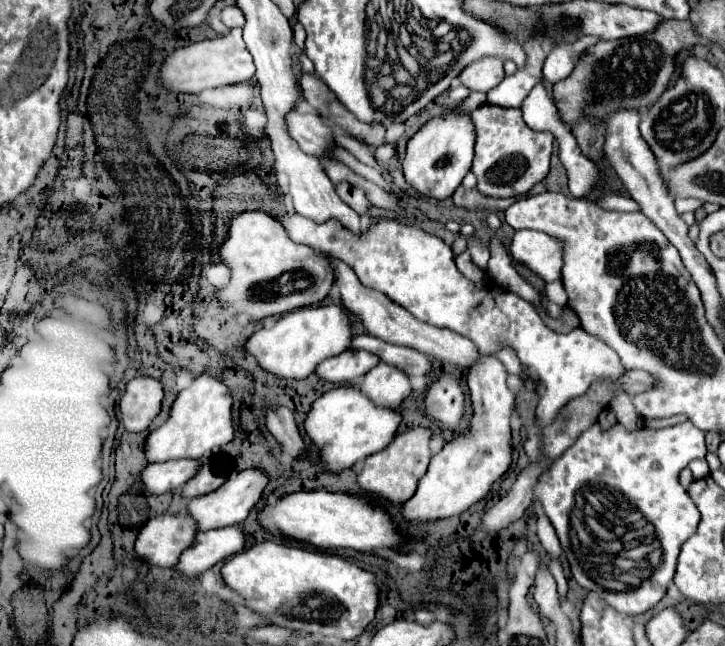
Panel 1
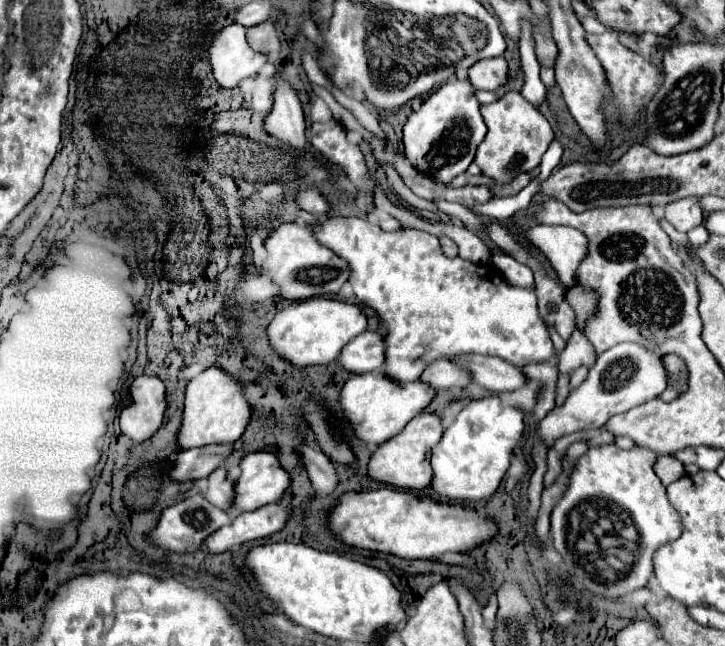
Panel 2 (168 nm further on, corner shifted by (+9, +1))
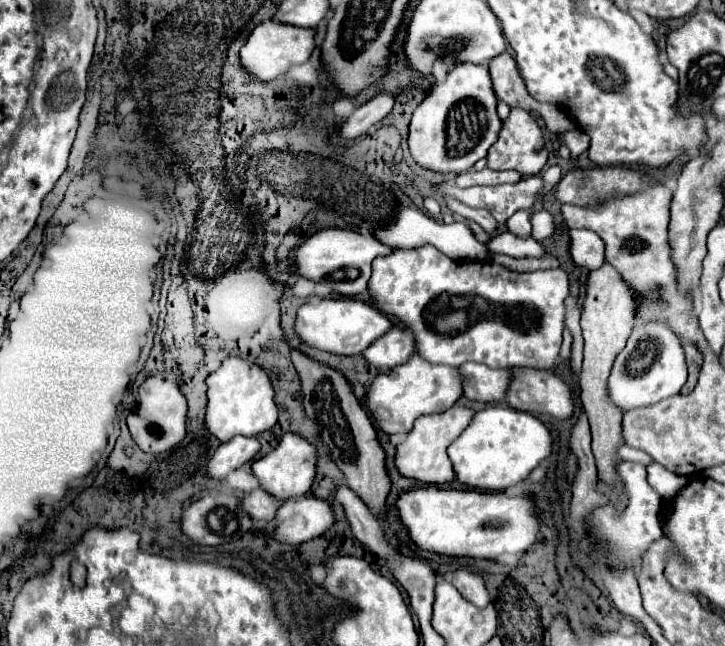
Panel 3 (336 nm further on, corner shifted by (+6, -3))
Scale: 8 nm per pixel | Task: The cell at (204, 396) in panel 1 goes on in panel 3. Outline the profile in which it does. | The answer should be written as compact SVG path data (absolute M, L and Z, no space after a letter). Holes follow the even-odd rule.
M238 357L226 359L212 375L206 379L206 415L204 425L212 437L220 443L230 441L234 435L254 437L270 429L278 421L278 411L274 405L274 389L270 377L254 363L246 363Z

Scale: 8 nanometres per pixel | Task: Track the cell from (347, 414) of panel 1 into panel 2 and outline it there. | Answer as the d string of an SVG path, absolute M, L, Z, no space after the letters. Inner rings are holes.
M383 371L355 375L341 389L343 413L353 425L357 437L363 439L369 447L381 445L393 435L397 435L415 415L419 415L433 401L433 397L435 397L435 389L431 385L425 385L423 381L399 385Z

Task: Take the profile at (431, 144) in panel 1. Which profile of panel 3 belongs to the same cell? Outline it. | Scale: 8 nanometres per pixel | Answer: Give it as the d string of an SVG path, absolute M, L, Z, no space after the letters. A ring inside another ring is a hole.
M462 63L456 65L444 83L436 85L428 97L416 107L410 123L408 147L412 159L432 171L466 173L472 165L486 157L492 143L498 139L502 121L496 113L496 97L492 91L486 65Z

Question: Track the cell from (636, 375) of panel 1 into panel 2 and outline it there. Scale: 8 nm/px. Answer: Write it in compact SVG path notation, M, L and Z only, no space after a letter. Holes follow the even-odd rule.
M671 353L671 355L665 355L663 357L663 365L667 365L667 377L669 377L669 385L667 389L663 391L663 395L659 399L663 401L673 401L677 399L681 393L687 391L687 365L685 361Z

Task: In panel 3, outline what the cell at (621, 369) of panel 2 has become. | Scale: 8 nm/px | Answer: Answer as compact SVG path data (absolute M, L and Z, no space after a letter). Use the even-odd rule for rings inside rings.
M646 323L632 331L626 347L618 353L608 377L608 397L618 409L622 409L622 413L628 413L630 409L650 407L662 399L678 395L684 383L686 361L680 339L664 323Z

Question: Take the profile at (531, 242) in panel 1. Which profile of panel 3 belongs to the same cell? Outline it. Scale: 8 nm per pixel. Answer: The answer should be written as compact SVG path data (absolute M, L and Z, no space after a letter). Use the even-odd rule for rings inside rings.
M572 229L570 235L570 257L578 271L592 271L604 265L604 243L594 231Z

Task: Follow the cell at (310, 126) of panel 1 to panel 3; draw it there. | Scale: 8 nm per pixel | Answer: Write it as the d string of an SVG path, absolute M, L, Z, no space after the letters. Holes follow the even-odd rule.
M376 95L368 103L354 109L354 113L340 123L338 137L340 139L358 139L360 135L366 135L368 129L384 119L394 105L394 95Z

